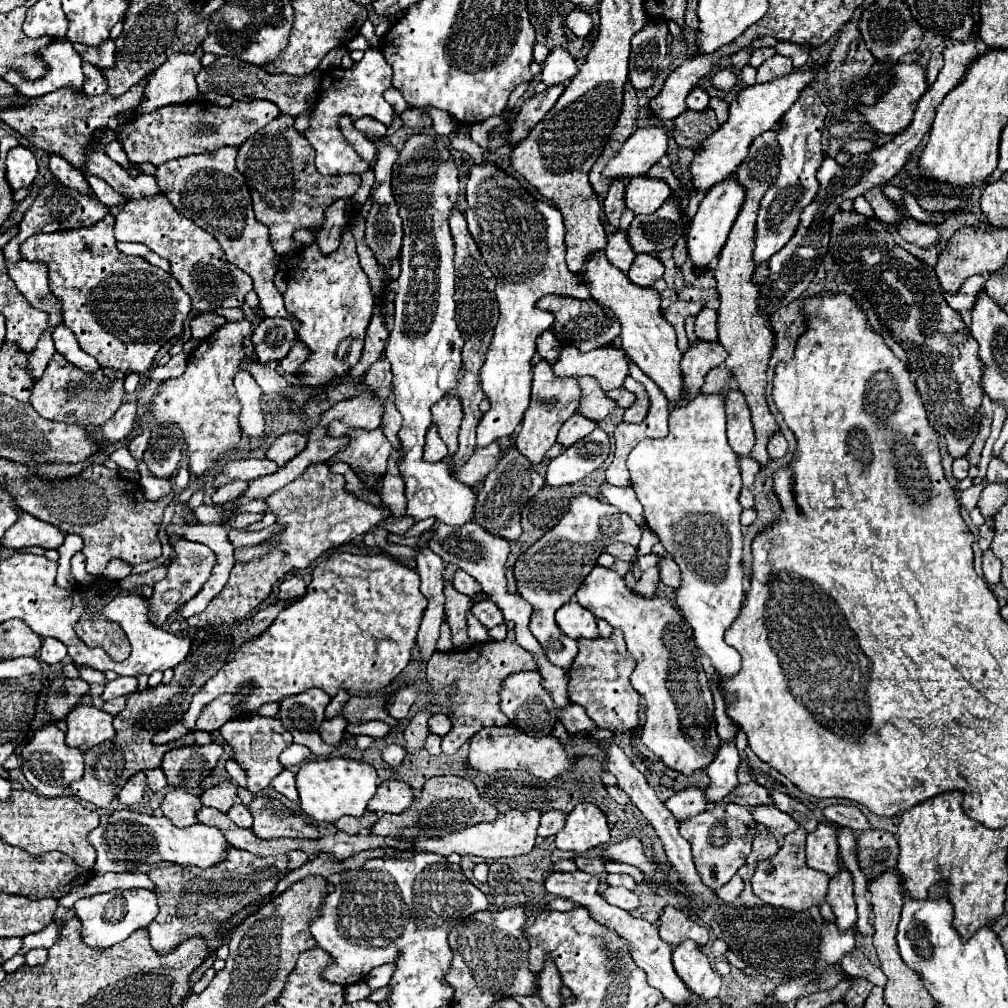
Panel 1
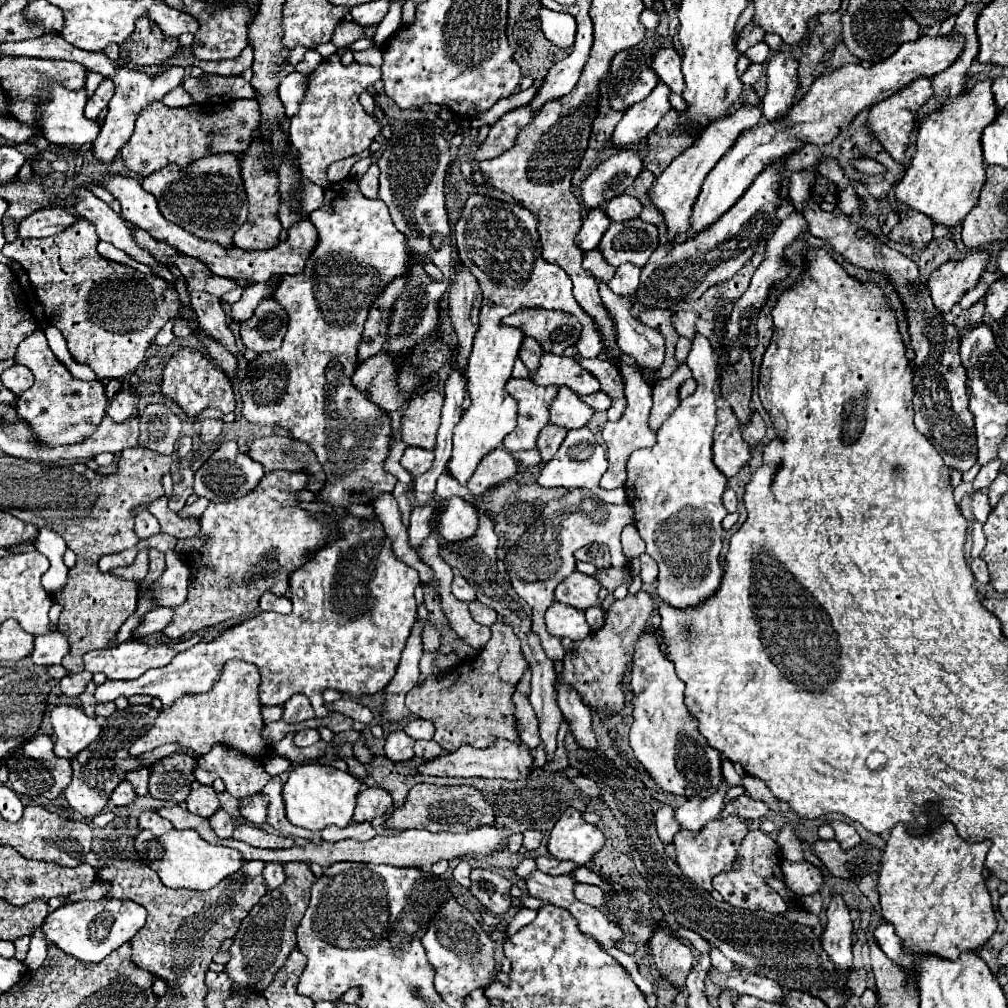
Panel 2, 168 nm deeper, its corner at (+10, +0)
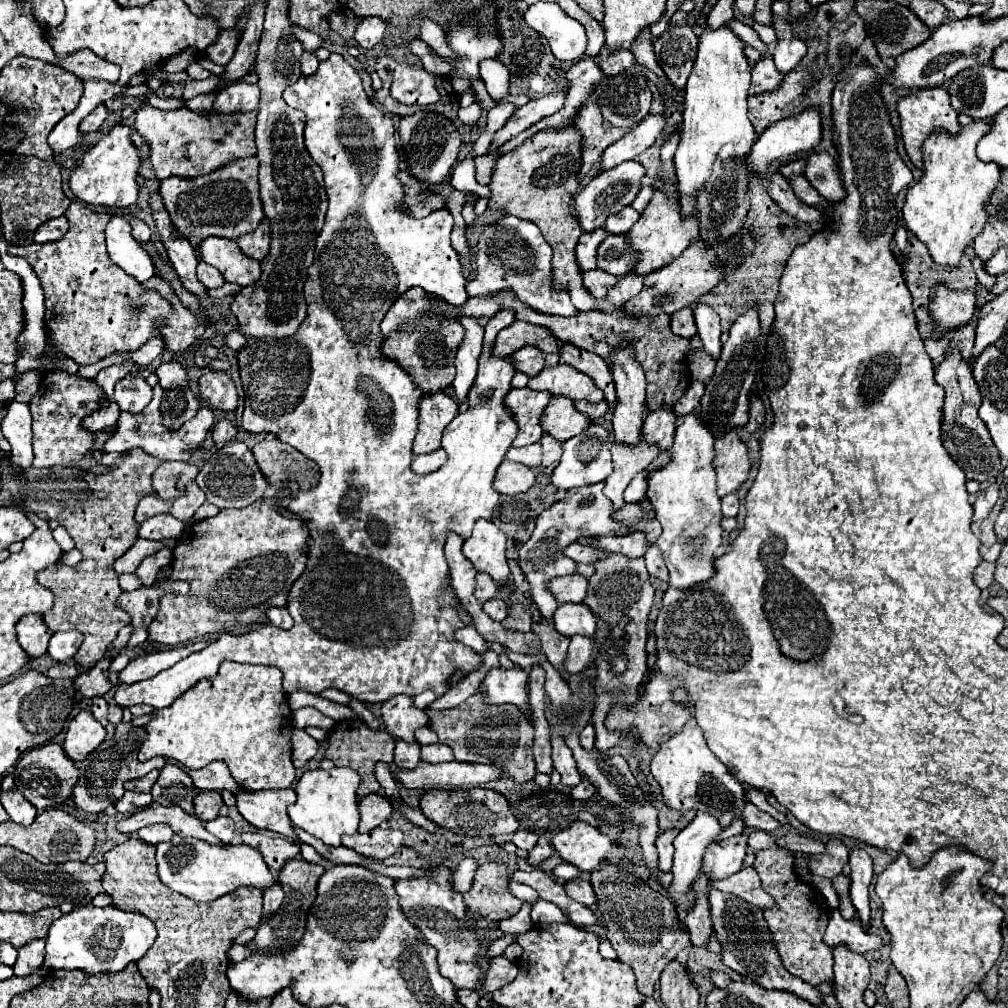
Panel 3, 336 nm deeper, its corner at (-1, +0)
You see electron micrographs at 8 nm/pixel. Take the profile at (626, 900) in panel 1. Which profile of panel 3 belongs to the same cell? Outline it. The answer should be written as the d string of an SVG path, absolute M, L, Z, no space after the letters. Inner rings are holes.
M578 877L574 881L568 881L566 891L574 901L578 901L582 905L594 905L596 903L596 893L594 893L594 889L586 877L582 877L582 879Z

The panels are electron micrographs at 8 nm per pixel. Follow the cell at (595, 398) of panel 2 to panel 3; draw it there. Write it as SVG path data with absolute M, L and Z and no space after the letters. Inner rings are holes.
M576 401L576 407L580 409L580 413L584 413L584 415L588 415L590 419L596 419L596 417L600 417L600 415L604 415L610 407L608 407L608 403L606 401L598 401L598 403L590 403L590 401Z

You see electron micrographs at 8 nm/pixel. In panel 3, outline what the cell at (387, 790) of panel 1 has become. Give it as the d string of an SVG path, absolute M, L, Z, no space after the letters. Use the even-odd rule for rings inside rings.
M372 793L372 795L362 797L360 799L360 827L358 827L358 831L360 833L372 831L374 827L382 825L392 815L392 811L394 811L392 801L386 795Z

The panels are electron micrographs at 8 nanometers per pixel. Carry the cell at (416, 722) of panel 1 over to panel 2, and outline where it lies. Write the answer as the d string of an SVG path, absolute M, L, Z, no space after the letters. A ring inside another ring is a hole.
M393 731L387 737L385 743L385 757L399 763L399 761L409 761L413 757L413 739L405 731Z

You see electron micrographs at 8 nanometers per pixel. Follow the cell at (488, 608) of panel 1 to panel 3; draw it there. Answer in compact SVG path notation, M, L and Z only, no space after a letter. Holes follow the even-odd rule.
M494 597L494 599L490 599L490 601L486 601L484 603L484 611L486 611L486 615L490 617L490 619L494 619L494 621L502 621L508 613L506 613L506 603L500 599L500 597Z

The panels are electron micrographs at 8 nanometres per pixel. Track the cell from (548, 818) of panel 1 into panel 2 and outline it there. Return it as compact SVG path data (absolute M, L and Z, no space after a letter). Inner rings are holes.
M525 831L523 835L525 835L525 839L523 839L523 847L525 847L527 851L533 851L533 849L537 849L537 847L541 845L543 835L541 835L539 831Z

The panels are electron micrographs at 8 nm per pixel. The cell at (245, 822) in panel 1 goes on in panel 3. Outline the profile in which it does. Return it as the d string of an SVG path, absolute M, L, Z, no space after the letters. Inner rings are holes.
M220 815L206 823L206 829L214 833L222 843L232 843L234 837L234 821L228 815Z

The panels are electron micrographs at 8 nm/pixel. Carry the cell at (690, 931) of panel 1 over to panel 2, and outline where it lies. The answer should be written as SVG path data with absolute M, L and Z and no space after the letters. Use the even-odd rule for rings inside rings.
M659 927L653 933L651 955L659 975L667 979L673 987L683 989L685 979L691 971L693 953L669 927Z

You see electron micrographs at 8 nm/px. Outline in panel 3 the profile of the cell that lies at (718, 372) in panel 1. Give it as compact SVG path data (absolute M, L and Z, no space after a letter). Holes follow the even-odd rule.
M692 381L690 387L680 397L680 401L674 405L674 411L678 415L686 415L686 413L694 411L700 405L700 397L702 395L704 395L704 383L702 381Z

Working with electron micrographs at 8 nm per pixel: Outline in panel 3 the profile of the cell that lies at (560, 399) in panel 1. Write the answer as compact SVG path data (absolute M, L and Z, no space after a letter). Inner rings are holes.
M528 387L510 389L504 401L506 401L506 407L512 407L512 413L516 415L516 423L520 427L512 443L514 447L526 447L530 443L540 441L540 437L544 435L540 419L550 399L552 395L548 395L548 391L532 391Z

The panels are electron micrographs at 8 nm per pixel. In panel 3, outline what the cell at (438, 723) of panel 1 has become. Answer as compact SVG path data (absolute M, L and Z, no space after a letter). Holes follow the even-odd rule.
M426 725L426 727L420 727L420 729L416 731L416 741L418 741L420 745L436 743L436 741L438 741L438 735L436 735L436 733L432 733L432 729Z

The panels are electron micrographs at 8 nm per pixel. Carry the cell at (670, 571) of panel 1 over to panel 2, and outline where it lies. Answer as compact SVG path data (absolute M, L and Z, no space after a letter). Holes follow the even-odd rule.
M643 553L641 557L639 557L639 561L641 561L641 579L643 579L643 583L655 583L657 581L657 563L647 555L647 553Z

